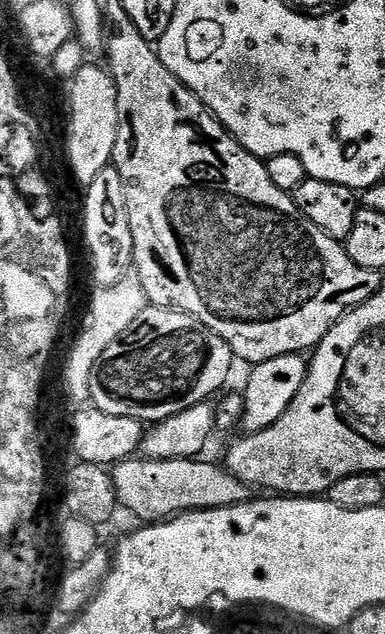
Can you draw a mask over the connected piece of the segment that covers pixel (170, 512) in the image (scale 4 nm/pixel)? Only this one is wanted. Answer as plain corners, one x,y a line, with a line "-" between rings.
183,458
182,460
129,460
111,471
116,501
144,524
155,524
193,510
217,510
227,506
243,506
250,498
250,487
238,480
223,465

